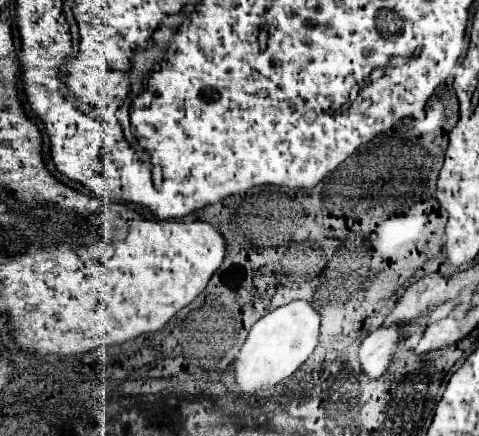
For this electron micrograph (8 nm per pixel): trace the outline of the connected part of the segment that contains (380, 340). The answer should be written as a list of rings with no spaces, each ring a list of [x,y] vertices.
[[[421,322],[409,326],[403,324],[403,328],[401,324],[379,326],[375,332],[371,332],[359,348],[359,362],[365,374],[369,374],[371,378],[381,376],[387,370],[399,342],[403,342],[407,336],[413,336],[415,332],[421,332]]]

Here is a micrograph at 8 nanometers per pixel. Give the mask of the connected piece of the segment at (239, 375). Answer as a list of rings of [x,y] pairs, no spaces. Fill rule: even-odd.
[[[293,300],[277,310],[265,314],[257,324],[253,324],[241,352],[235,360],[235,378],[239,394],[245,398],[257,396],[261,390],[285,382],[291,374],[309,358],[315,348],[315,334],[319,334],[321,316],[307,300]]]

